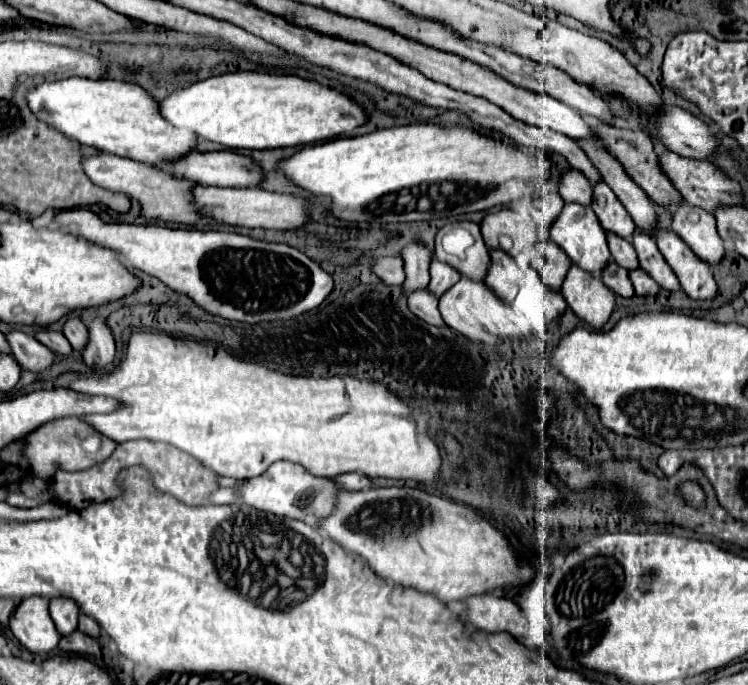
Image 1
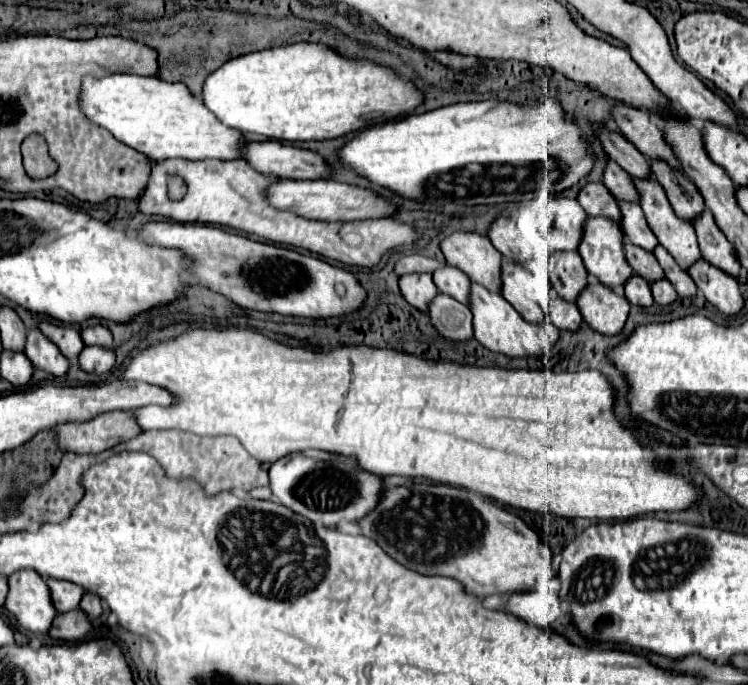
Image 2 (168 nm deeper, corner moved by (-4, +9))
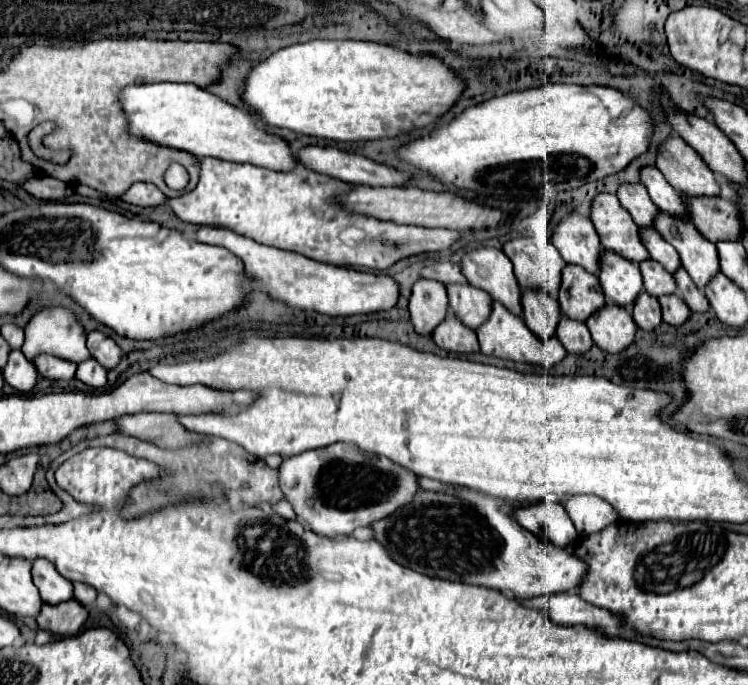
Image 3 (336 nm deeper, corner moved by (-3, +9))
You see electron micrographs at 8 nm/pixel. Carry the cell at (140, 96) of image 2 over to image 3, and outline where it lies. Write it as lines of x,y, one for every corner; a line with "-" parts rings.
144,83
126,87
120,103
128,117
128,131
158,145
188,151
198,157
216,157
234,163
252,163
274,171
296,169
290,143
258,129
252,115
218,95
192,83

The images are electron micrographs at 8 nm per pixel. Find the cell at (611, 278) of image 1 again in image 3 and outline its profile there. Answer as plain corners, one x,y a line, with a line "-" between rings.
642,293
638,299
636,299
636,305
632,309
632,315
634,315
634,321
640,329
644,331
654,331
660,323
662,323
662,311
660,311
660,303
656,297
648,295
648,293

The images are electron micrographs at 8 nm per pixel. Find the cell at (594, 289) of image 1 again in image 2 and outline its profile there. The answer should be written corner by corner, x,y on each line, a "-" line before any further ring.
591,279
577,297
577,307
583,319
599,333
617,335
629,315
629,301
617,295
611,287
605,287

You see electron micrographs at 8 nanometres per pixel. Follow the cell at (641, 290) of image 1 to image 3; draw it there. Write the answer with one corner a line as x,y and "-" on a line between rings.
678,293
662,295
662,297
658,297
658,301
660,301
660,305
662,305
662,319
664,319
668,325
672,325
672,327
684,325
684,323
690,319
690,315
692,315
692,311
690,311
688,305
684,303
684,299
680,299

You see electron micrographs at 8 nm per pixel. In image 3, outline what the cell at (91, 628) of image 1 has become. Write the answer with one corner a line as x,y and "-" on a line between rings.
72,583
72,585
74,585
74,599
76,601
80,601
82,605
90,605
96,601
98,593
90,585
86,585
86,583

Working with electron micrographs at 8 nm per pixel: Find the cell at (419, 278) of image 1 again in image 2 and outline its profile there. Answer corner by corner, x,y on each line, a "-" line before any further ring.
409,273
403,275
399,279
399,289
403,293
403,297
407,299
407,303
411,303
413,307
427,311
427,303
439,293
431,273

